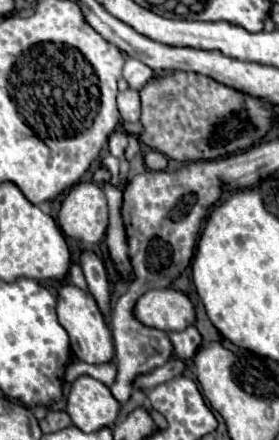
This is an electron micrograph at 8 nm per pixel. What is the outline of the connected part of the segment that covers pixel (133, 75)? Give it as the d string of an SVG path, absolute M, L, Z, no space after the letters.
M127 58L125 68L123 68L123 78L129 82L131 88L141 90L149 80L153 80L153 70L145 66L141 60Z

